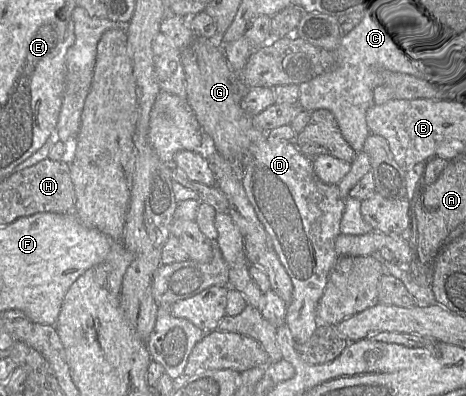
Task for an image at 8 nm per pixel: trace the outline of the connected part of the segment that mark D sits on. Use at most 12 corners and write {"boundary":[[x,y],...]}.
{"boundary":[[254,126],[241,183],[293,284],[303,344],[346,199],[295,142]]}

